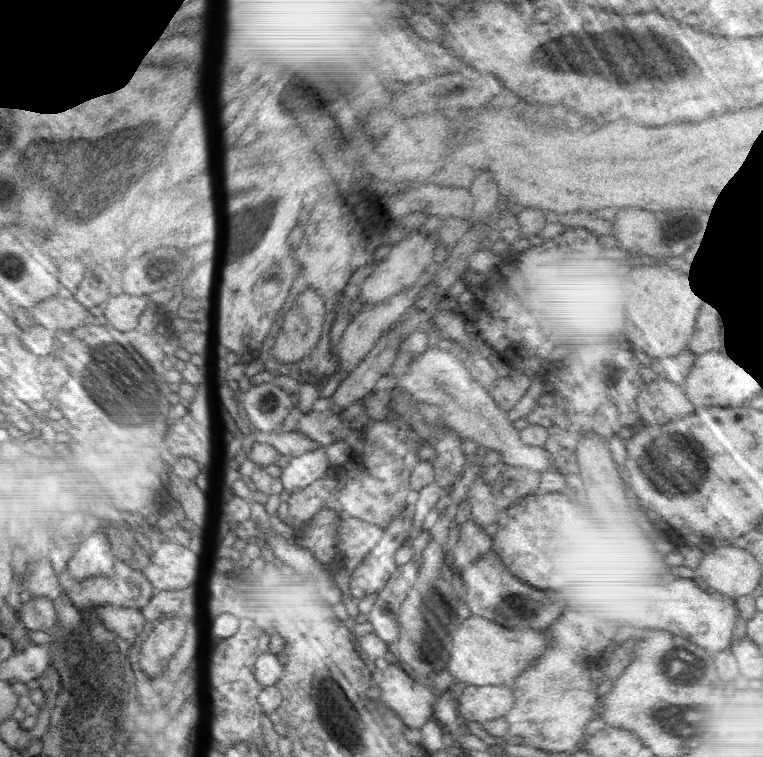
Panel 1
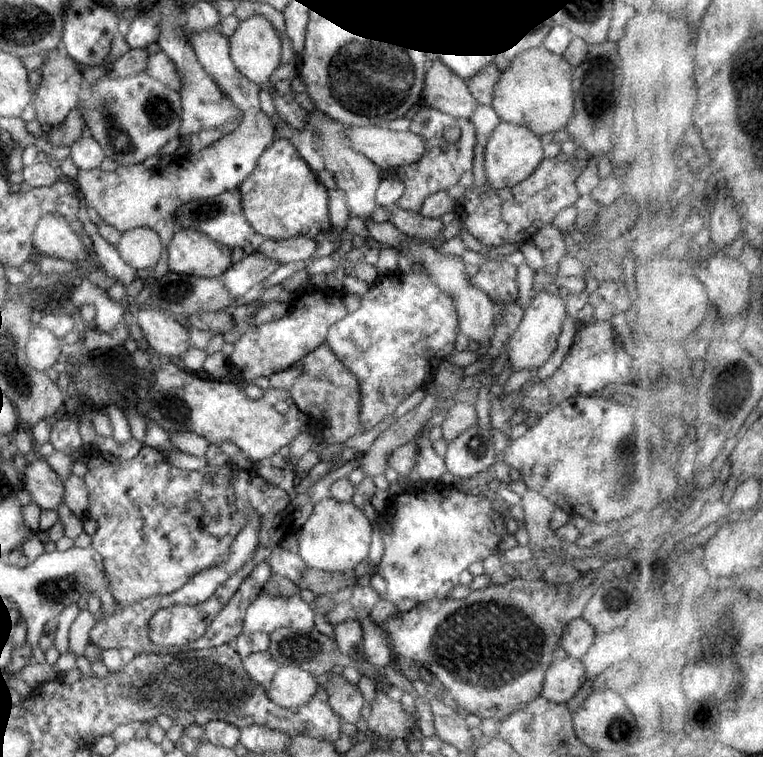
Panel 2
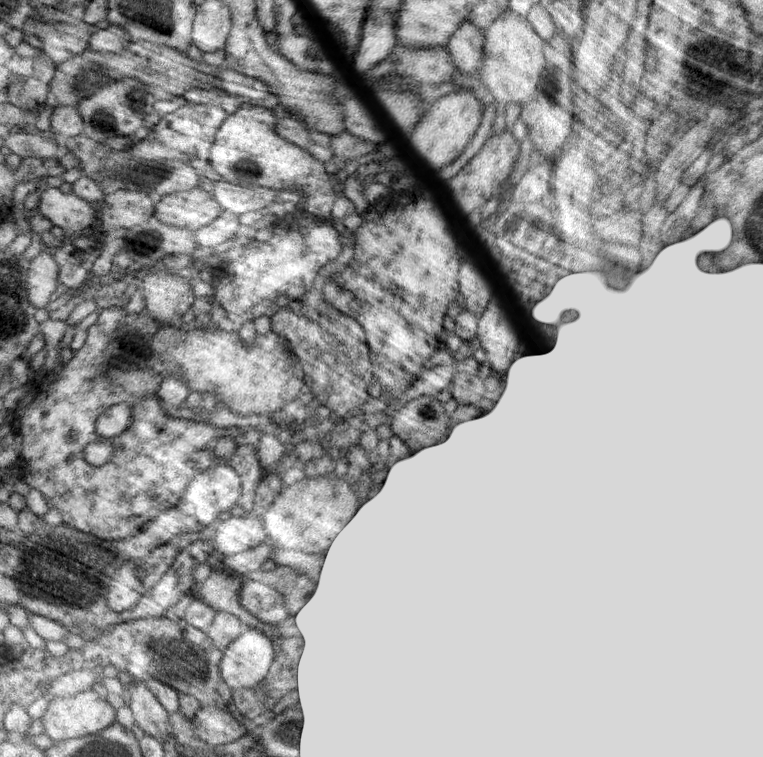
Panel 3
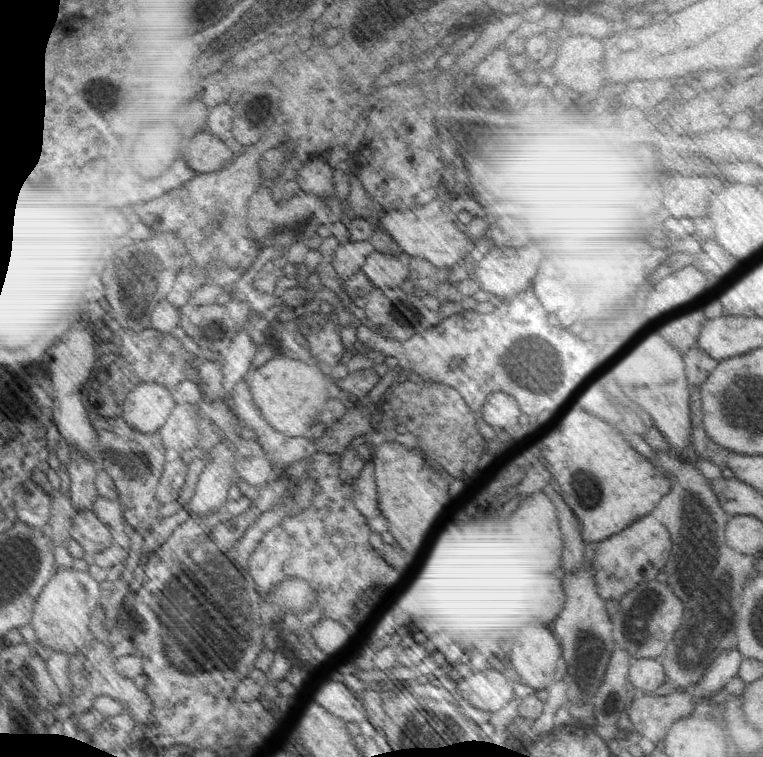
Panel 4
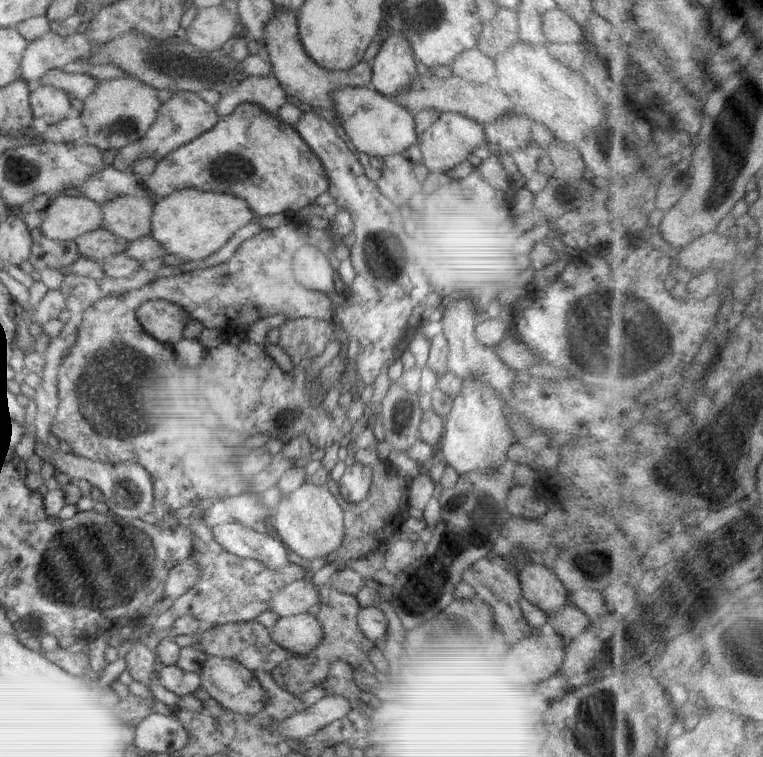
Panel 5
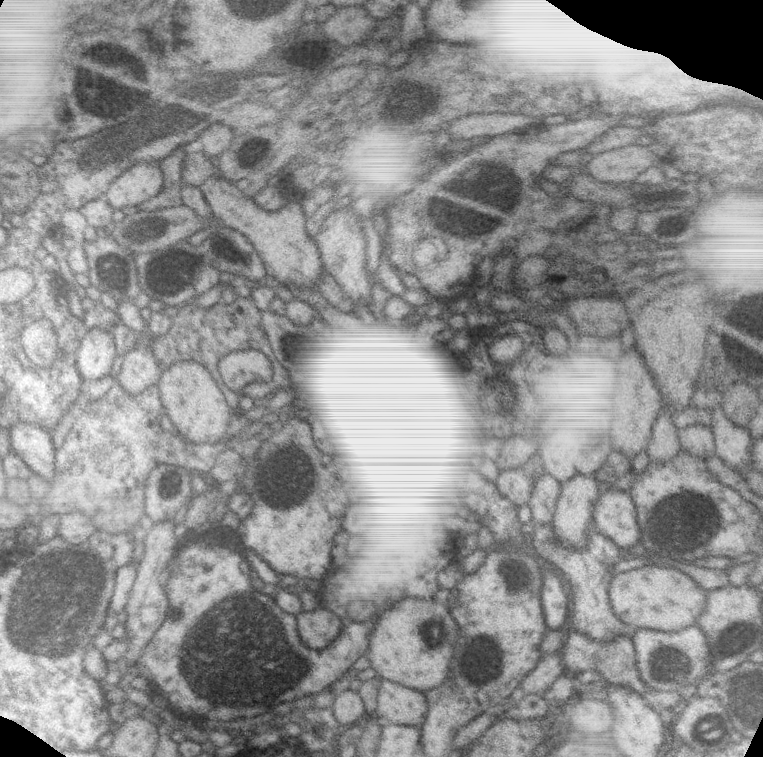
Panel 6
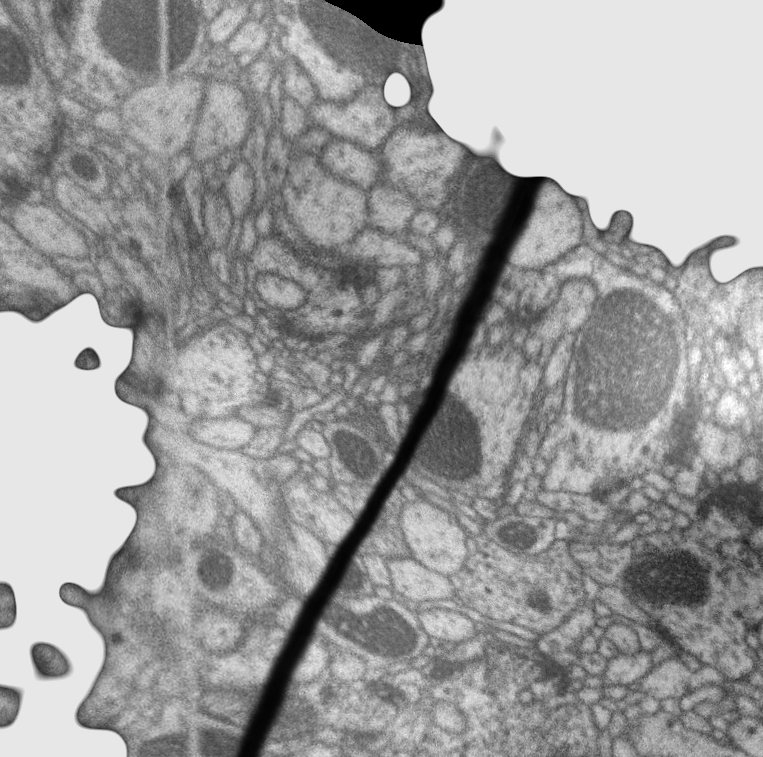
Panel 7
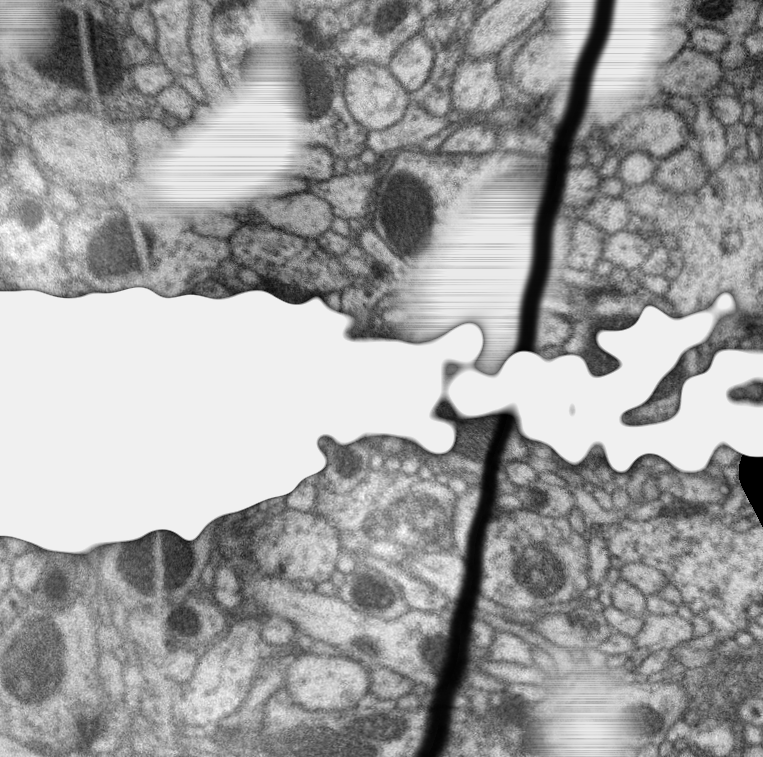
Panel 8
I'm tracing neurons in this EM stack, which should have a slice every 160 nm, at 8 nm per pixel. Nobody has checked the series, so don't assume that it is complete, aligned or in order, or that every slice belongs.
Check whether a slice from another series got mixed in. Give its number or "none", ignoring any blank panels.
none

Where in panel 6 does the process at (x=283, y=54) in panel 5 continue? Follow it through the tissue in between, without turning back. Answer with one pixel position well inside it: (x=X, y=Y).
(x=590, y=571)

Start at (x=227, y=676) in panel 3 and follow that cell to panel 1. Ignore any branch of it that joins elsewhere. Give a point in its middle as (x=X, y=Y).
(x=94, y=558)

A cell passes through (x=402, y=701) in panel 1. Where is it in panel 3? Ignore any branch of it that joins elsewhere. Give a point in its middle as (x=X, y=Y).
(x=168, y=296)

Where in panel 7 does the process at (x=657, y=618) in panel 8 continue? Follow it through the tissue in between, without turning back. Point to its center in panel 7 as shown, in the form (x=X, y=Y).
(x=629, y=669)

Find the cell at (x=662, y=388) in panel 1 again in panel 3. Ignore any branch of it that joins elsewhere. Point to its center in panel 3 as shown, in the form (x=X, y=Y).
(x=429, y=65)

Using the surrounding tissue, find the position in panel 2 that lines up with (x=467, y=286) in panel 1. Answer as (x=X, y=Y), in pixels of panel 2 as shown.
(x=528, y=253)

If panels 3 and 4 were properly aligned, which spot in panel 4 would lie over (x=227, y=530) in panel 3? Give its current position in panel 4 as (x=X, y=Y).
(x=267, y=470)

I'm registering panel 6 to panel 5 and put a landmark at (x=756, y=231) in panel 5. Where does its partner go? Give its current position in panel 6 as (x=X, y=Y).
(x=650, y=150)

